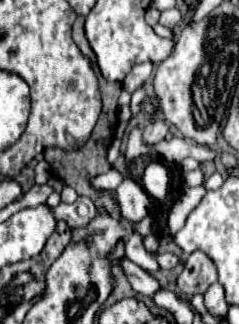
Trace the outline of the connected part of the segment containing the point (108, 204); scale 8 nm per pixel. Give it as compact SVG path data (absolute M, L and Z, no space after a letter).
M99 76L99 90L101 90L101 96L103 96L103 112L101 112L101 116L99 116L99 120L97 120L97 126L95 126L89 142L87 142L81 150L75 150L75 152L63 152L63 150L59 150L59 148L47 148L47 150L45 150L45 160L51 164L55 176L59 174L59 178L61 178L67 186L71 186L79 196L91 196L91 198L95 200L97 208L103 206L103 208L107 208L113 216L119 216L119 214L115 214L115 202L113 202L111 198L103 196L101 190L91 188L89 182L87 182L89 176L103 174L103 172L111 170L111 164L109 164L109 160L107 160L107 144L111 144L111 140L113 140L113 128L117 128L117 98L119 98L119 94L121 94L123 88L121 88L119 82L109 84L103 76Z

